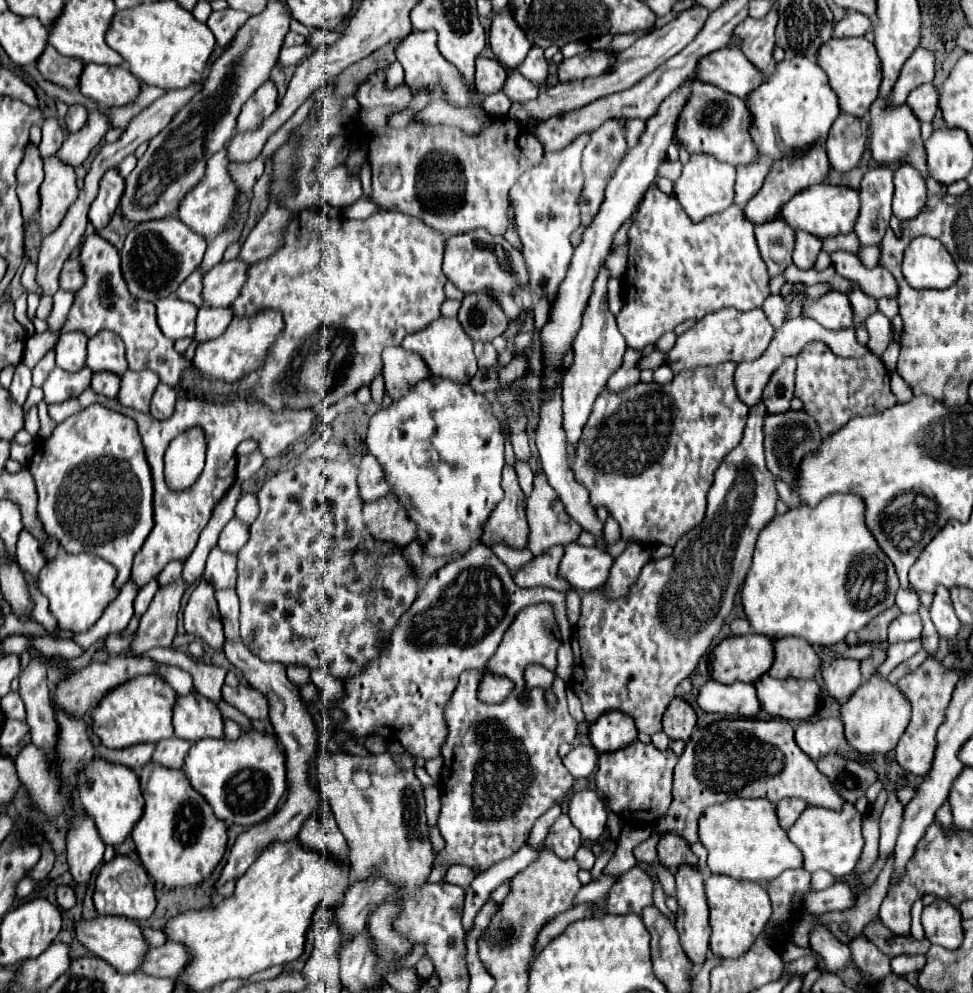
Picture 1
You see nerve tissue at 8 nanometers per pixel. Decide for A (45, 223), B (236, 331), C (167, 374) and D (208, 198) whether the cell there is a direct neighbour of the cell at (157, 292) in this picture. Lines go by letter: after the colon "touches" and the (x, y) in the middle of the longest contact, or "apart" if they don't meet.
A: apart
B: apart
C: touches (126, 283)
D: touches (190, 227)

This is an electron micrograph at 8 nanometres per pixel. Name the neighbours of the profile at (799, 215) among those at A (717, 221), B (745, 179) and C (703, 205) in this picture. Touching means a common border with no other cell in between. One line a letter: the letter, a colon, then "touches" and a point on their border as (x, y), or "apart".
A: apart
B: apart
C: apart

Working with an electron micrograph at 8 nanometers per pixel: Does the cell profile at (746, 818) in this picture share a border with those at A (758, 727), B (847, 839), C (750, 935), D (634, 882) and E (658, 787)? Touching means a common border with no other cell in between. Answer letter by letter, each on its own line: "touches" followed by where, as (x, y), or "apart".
A: touches (725, 802)
B: touches (796, 846)
C: touches (736, 878)
D: apart
E: apart

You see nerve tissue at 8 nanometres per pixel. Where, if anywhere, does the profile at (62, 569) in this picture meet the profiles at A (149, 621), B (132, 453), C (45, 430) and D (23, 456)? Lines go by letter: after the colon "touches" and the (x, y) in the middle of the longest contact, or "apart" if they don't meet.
A: apart
B: touches (108, 562)
C: apart
D: apart

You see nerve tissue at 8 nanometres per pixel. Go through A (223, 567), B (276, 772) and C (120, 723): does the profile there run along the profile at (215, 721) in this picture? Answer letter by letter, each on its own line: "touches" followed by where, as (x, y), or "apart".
A: apart
B: touches (207, 738)
C: touches (172, 715)

